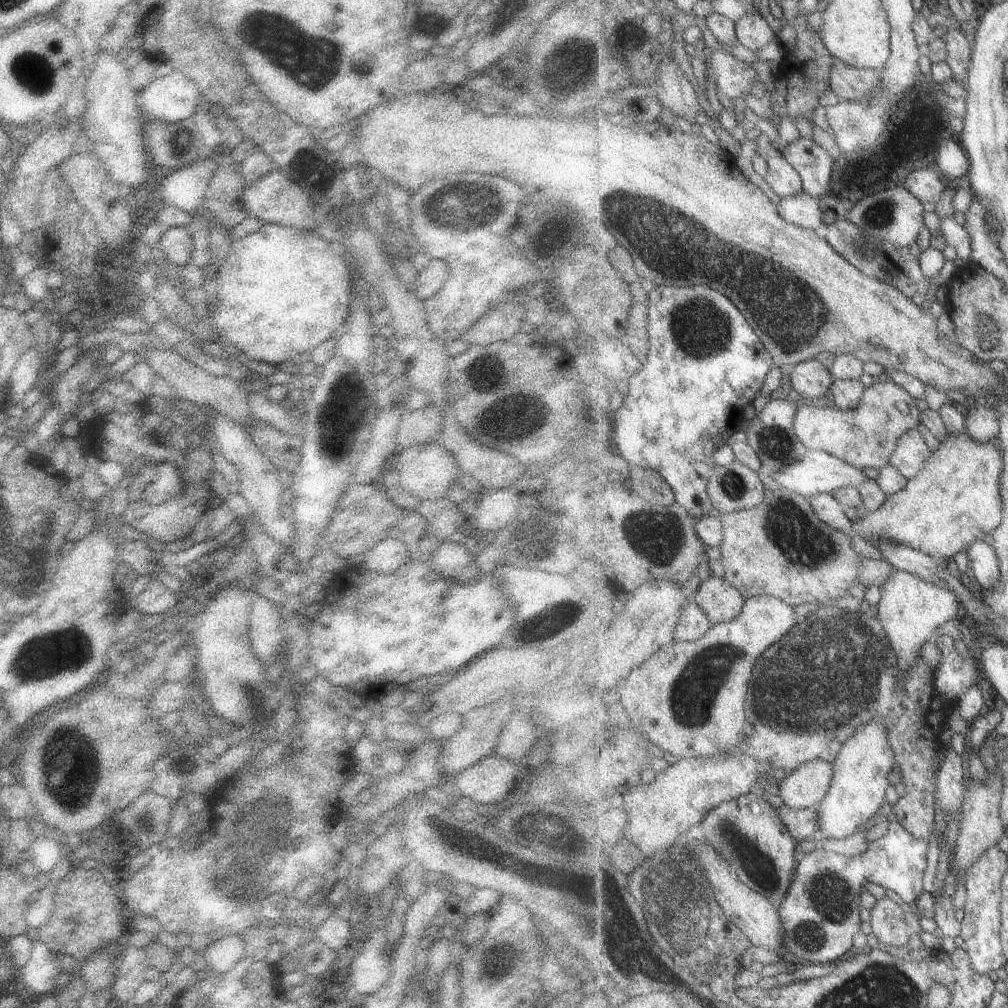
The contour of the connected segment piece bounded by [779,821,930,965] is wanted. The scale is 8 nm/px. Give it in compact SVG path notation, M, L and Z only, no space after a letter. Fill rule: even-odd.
M893 821L888 834L870 844L870 848L860 856L844 856L830 849L819 849L812 852L804 861L799 862L795 870L795 881L787 899L780 908L780 916L787 926L786 952L797 964L818 965L826 962L839 963L855 952L854 938L863 931L861 896L866 884L872 882L884 888L891 888L909 904L924 894L924 874L928 868L930 838L919 838L911 834L900 822Z

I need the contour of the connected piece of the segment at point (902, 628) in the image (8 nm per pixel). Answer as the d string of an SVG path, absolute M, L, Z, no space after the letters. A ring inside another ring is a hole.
M903 569L894 570L890 580L884 584L883 597L875 612L887 629L888 638L900 656L900 670L908 672L916 660L920 660L922 648L926 642L935 642L940 626L958 619L960 600L956 592L944 584L934 584L932 580L924 580L918 574Z

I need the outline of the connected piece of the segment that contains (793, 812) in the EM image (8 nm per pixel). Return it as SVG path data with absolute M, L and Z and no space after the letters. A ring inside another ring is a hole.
M784 805L778 809L778 812L780 812L780 816L784 818L788 829L799 843L819 837L820 822L818 822L816 807L800 810Z

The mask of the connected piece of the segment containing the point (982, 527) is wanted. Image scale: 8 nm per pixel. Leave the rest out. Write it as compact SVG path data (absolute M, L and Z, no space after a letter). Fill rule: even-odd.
M967 431L962 434L950 432L950 438L941 440L941 446L932 452L932 457L928 458L918 476L910 479L901 492L887 497L887 501L878 510L863 513L854 532L870 543L874 540L890 540L898 544L908 544L932 557L954 560L956 554L966 551L970 544L984 540L987 534L993 535L996 528L1003 524L1003 454L1004 450L998 438L976 440Z

